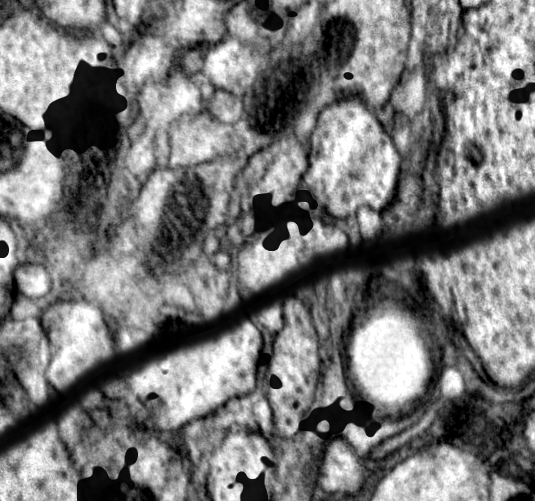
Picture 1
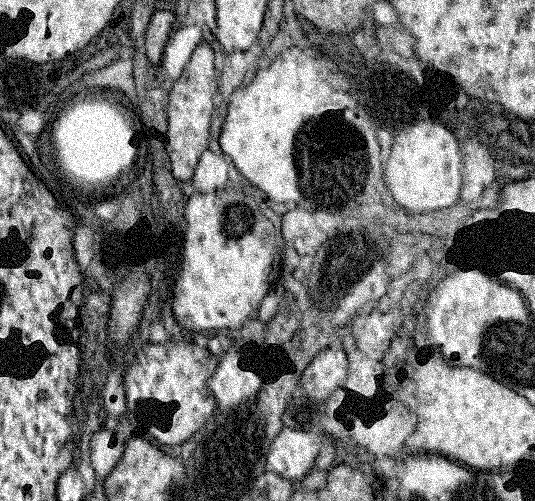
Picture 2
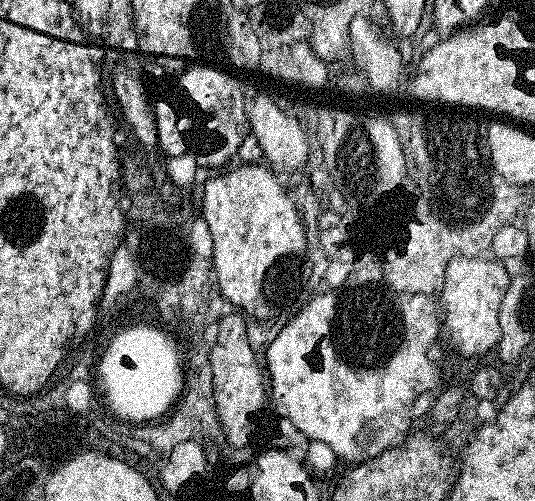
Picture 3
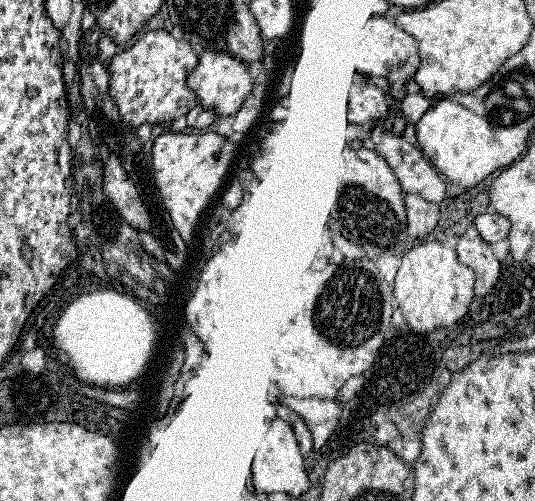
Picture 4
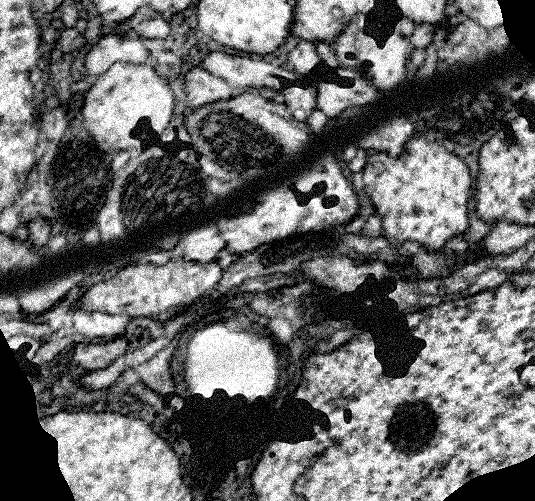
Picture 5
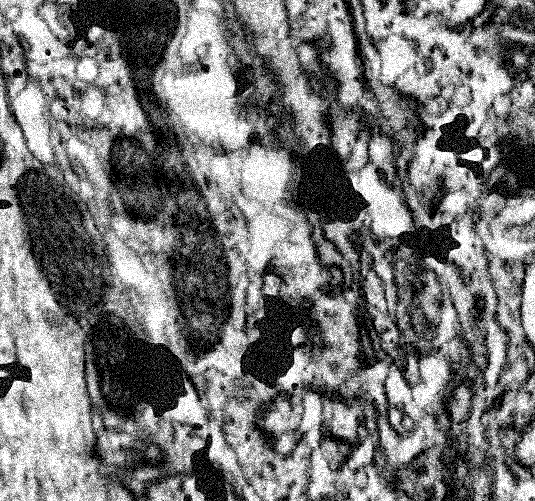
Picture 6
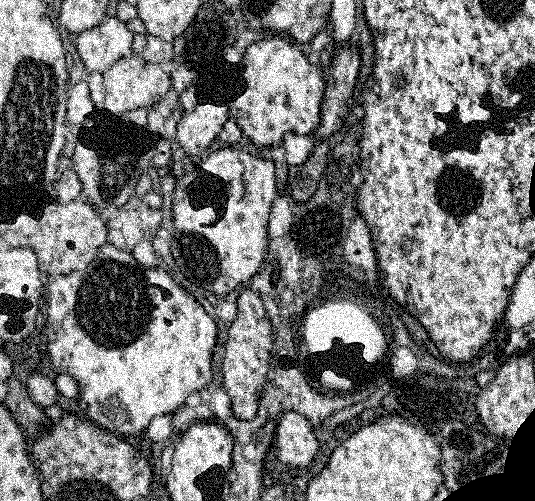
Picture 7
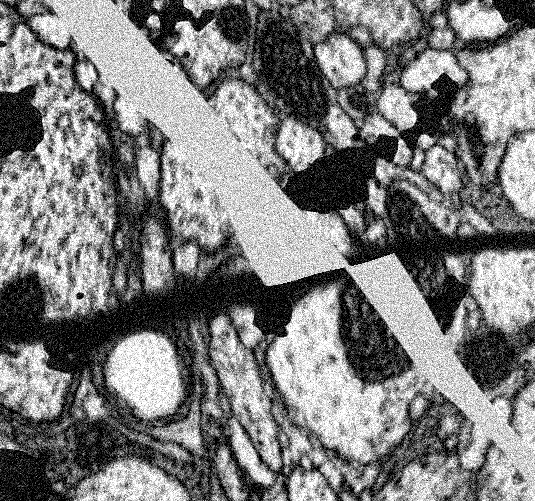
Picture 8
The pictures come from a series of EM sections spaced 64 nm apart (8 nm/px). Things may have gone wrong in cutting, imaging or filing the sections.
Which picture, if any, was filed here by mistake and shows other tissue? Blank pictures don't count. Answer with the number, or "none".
6

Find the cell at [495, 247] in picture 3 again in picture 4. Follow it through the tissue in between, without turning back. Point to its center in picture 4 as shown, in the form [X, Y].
[493, 228]

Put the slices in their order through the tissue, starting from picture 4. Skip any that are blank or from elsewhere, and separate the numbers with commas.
4, 5, 2, 8, 1, 7, 3

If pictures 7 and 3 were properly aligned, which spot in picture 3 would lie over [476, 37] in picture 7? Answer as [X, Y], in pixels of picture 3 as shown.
[0, 70]

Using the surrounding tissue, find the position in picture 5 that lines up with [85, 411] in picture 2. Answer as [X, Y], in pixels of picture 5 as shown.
[477, 278]

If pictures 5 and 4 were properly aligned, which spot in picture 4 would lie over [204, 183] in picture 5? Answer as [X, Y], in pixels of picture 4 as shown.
[343, 260]

